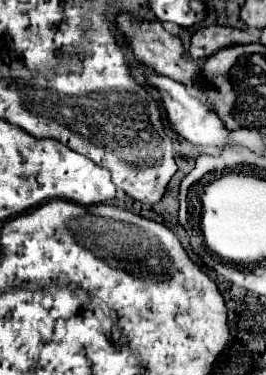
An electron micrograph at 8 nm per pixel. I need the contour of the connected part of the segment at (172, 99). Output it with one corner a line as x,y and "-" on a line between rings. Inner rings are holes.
149,74
147,76
147,84
153,86
159,96
161,96
161,108
165,110
165,116
167,116
167,122
169,122
169,128
185,138
187,142
191,144
197,144
197,146
225,146
225,144
231,144
231,138
229,138
229,130
225,130
223,122
215,116
215,112
209,110
209,106
205,102
201,102
193,92
187,90
187,86
181,86
181,82
175,82
171,78
165,78
161,74

